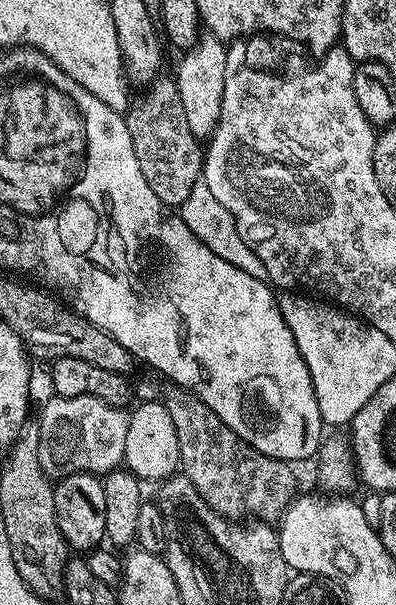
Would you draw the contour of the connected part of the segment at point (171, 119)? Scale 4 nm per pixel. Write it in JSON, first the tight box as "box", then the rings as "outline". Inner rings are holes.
{"box":[123,74,203,206],"outline":[[[158,74],[140,89],[137,97],[128,101],[123,115],[127,134],[131,134],[131,146],[135,150],[135,158],[139,158],[139,170],[143,170],[143,178],[147,178],[147,186],[155,190],[155,198],[166,206],[180,206],[191,194],[191,186],[195,186],[203,176],[203,144],[198,136],[191,134],[191,126],[187,126],[187,117],[183,114],[183,101],[179,99],[179,86],[172,75]]]}

